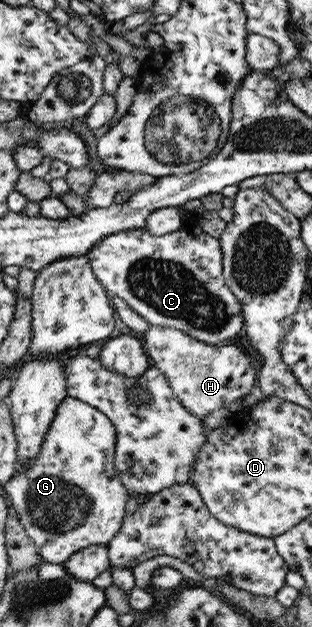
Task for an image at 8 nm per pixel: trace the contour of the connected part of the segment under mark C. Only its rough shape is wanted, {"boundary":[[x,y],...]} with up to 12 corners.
{"boundary":[[137,228],[87,253],[149,325],[205,344],[243,328],[220,240]]}

